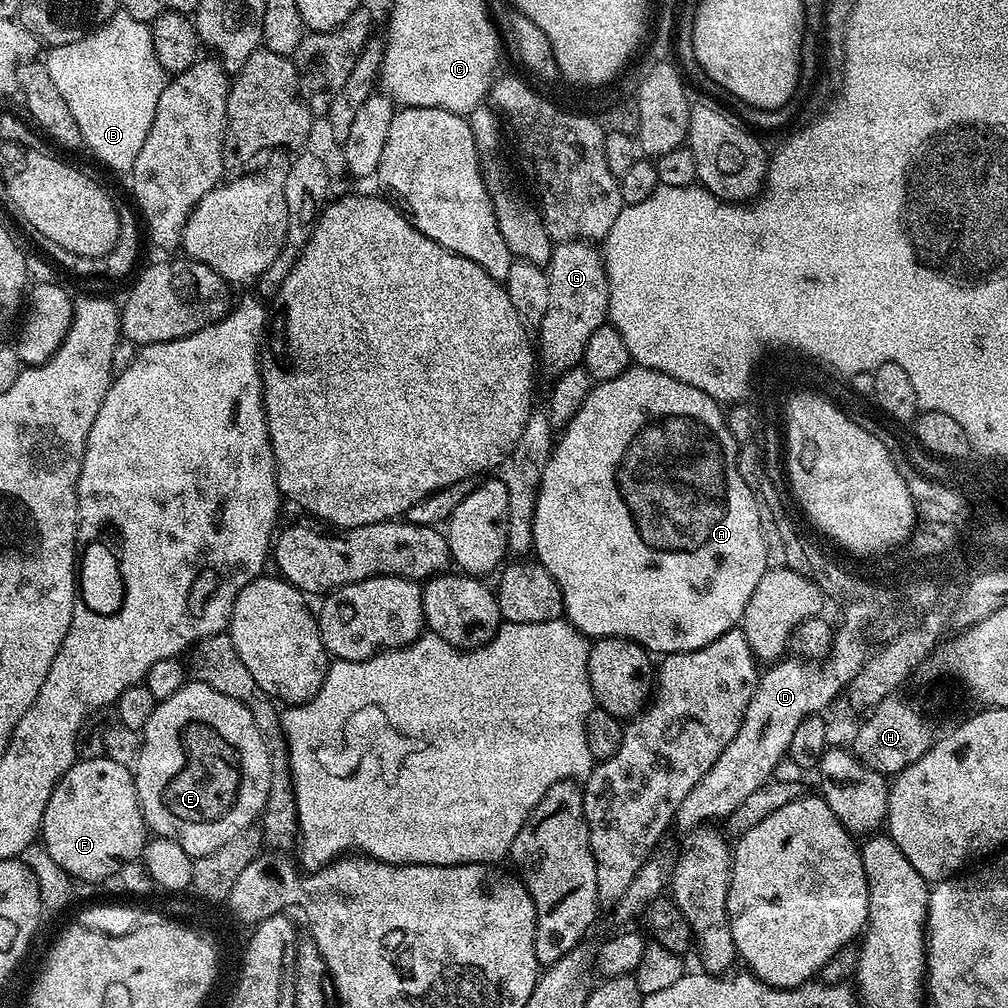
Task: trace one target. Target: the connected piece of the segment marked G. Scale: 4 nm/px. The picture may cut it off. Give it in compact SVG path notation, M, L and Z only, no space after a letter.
M583 240L556 244L547 262L546 271L549 280L549 305L545 316L538 323L538 360L542 365L543 375L545 372L549 378L555 378L583 361L590 334L594 334L594 330L598 330L598 326L602 326L608 320L608 271L604 268L601 249L595 243Z

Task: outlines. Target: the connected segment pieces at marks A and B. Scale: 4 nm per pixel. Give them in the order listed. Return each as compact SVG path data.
M630 366L625 372L618 374L618 378L599 381L599 383L593 387L591 394L586 398L586 402L582 402L582 406L576 411L571 422L568 423L568 427L559 433L558 439L555 441L552 449L552 456L544 464L540 492L536 495L536 513L534 514L534 522L532 523L534 526L532 546L535 559L543 564L545 570L558 582L558 586L562 590L562 598L564 599L564 616L568 623L572 624L577 630L584 633L584 635L589 638L622 636L633 640L635 644L640 644L652 654L657 654L656 652L660 652L659 654L693 652L699 648L704 648L710 642L714 642L719 636L726 634L730 629L737 627L737 625L741 623L743 611L746 610L746 604L750 600L750 596L753 594L755 587L758 586L759 579L762 578L764 572L767 571L769 567L768 559L766 558L766 546L764 545L762 526L758 518L758 510L760 509L758 496L757 493L742 480L742 475L739 473L739 468L736 465L737 451L738 441L730 434L725 409L721 407L713 396L706 395L702 390L698 390L686 382L678 382L674 378L670 378L670 374L660 372L656 368Z
M117 14L80 40L55 45L49 52L48 73L74 114L81 141L102 163L131 169L166 83L166 73L156 63L151 27L133 16Z

